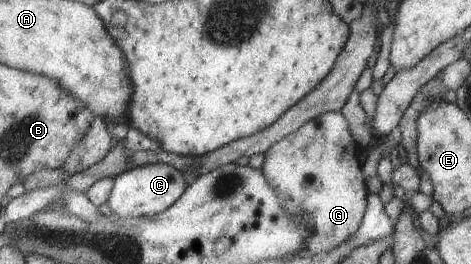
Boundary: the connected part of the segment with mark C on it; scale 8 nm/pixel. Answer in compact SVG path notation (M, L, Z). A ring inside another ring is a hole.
M153 163L135 166L114 177L108 205L119 218L152 216L175 203L186 190L184 173L166 163Z

